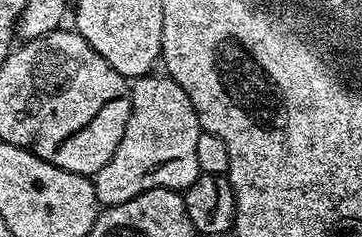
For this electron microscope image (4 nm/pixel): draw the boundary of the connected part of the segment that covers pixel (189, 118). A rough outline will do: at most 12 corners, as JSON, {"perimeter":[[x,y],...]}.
{"perimeter":[[130,84],[129,125],[93,177],[103,207],[186,189],[197,113],[181,85]]}

